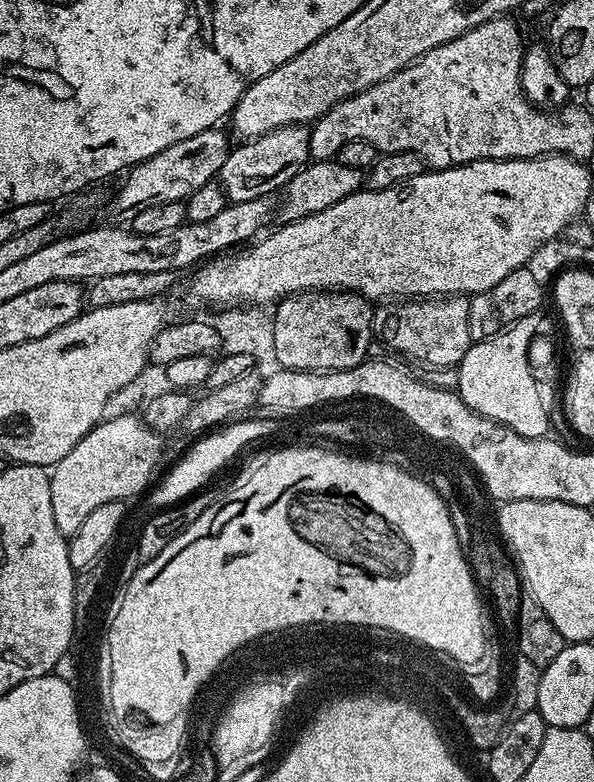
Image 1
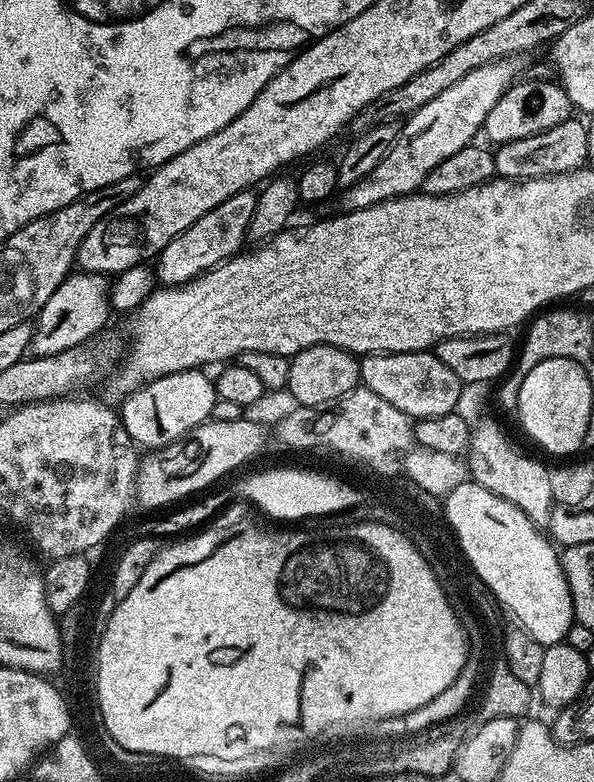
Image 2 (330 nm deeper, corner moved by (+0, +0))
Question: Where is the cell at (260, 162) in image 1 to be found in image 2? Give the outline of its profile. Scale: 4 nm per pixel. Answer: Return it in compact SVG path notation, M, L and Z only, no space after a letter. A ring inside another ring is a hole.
M252 190L234 194L226 198L226 202L214 206L210 214L202 214L194 226L186 226L186 230L182 230L182 234L178 234L178 238L174 238L170 246L163 248L156 257L154 271L157 281L164 286L179 286L237 255L245 247L244 240L249 239L248 227L250 218L254 218L256 197L257 193Z

